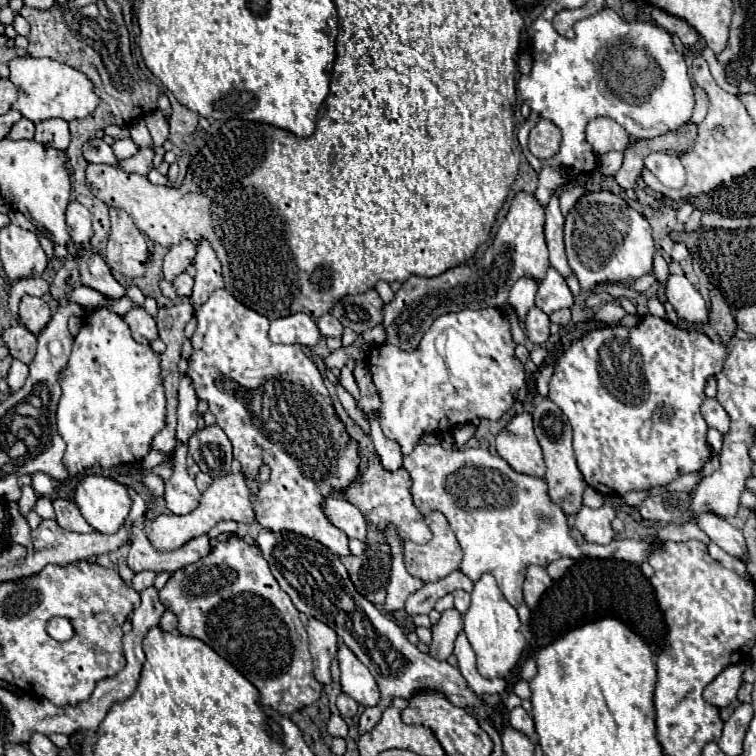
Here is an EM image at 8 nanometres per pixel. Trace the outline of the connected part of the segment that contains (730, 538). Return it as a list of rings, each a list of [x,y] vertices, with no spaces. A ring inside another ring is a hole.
[[[700,514],[698,526],[710,536],[712,542],[716,542],[724,552],[738,560],[748,560],[748,550],[746,550],[746,540],[742,536],[742,530],[734,528],[726,520],[718,518],[716,514]]]

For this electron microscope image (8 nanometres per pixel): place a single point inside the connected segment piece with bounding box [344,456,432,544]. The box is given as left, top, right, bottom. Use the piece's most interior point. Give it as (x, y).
(383, 496)

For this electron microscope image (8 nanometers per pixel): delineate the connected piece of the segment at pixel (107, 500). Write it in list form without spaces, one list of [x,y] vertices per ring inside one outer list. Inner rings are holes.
[[[86,476],[76,488],[76,502],[86,522],[102,534],[118,532],[132,506],[128,488],[104,476]]]

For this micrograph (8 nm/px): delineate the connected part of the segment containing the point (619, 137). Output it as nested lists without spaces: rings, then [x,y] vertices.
[[[594,118],[586,128],[586,138],[598,156],[610,150],[624,150],[630,142],[628,132],[612,118]]]

